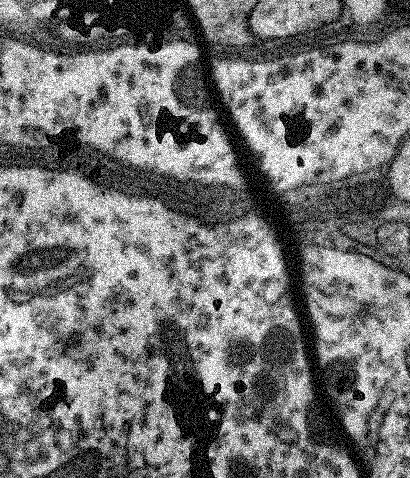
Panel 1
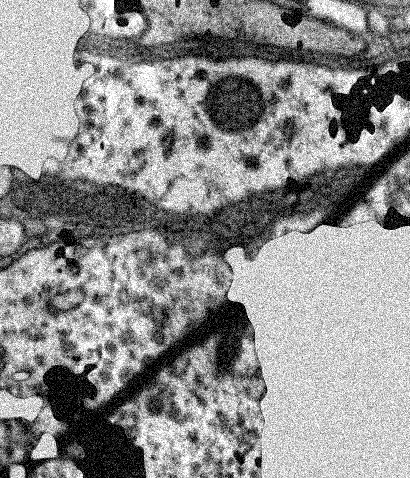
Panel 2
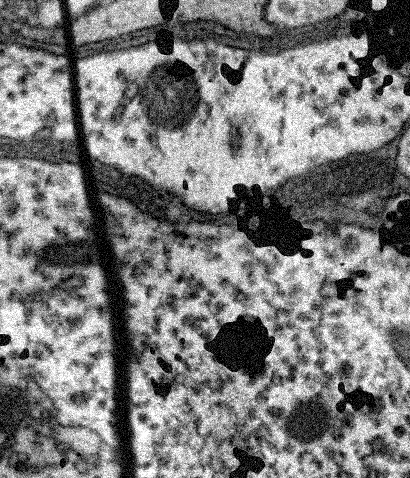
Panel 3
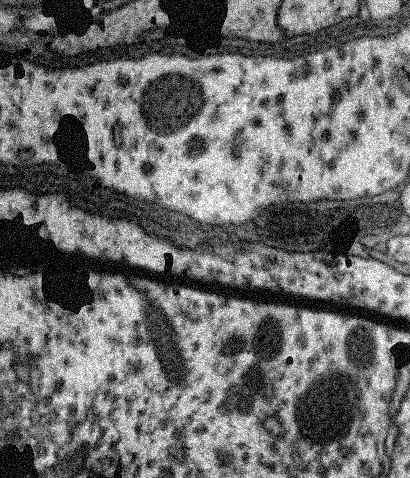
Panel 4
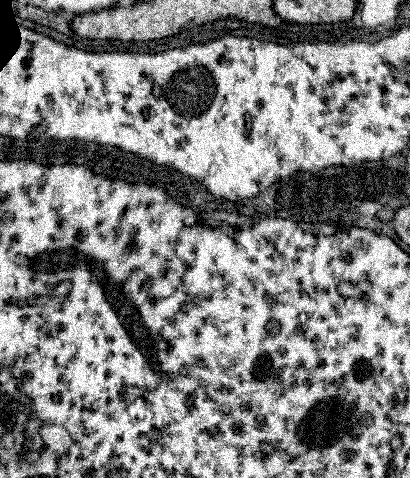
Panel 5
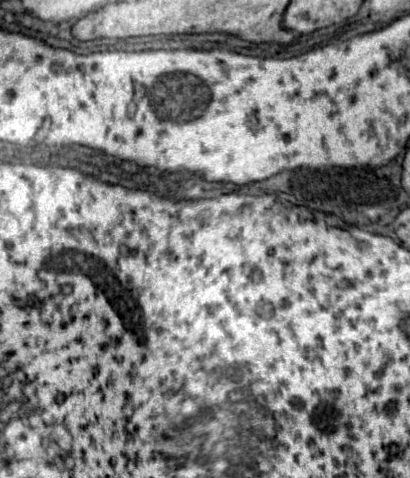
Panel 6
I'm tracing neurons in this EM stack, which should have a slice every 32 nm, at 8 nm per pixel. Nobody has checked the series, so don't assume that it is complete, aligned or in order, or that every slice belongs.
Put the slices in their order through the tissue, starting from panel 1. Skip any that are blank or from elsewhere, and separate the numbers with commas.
1, 4, 2, 5, 3, 6

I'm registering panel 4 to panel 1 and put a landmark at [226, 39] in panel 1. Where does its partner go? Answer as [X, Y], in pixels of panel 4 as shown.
[251, 38]

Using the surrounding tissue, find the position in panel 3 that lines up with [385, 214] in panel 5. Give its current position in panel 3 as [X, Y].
[373, 209]

